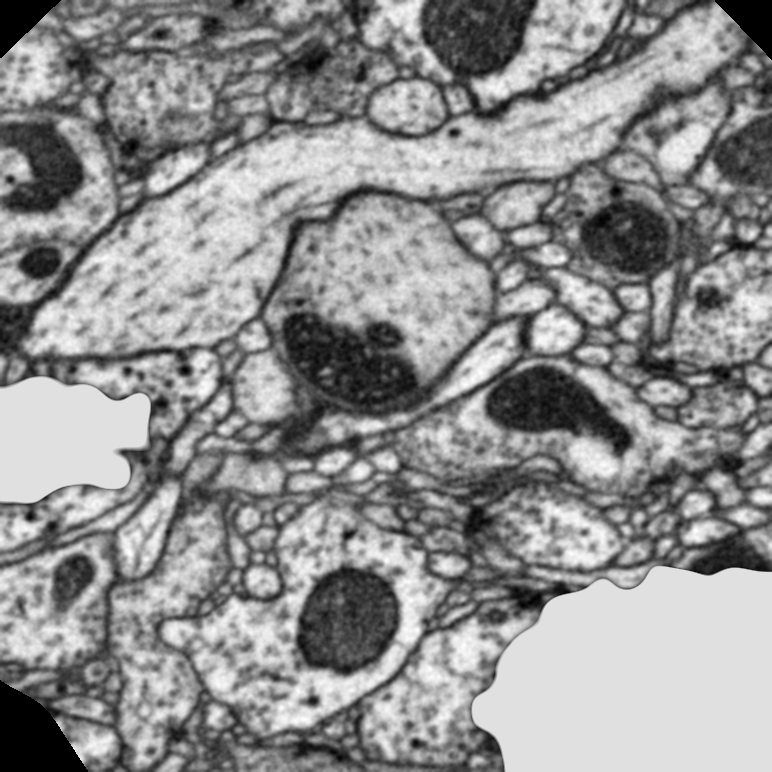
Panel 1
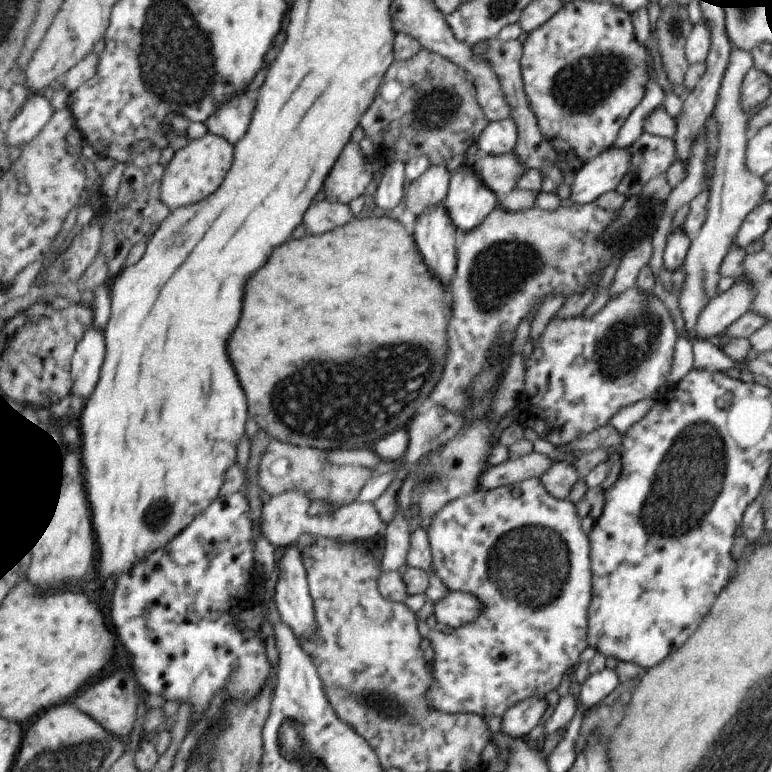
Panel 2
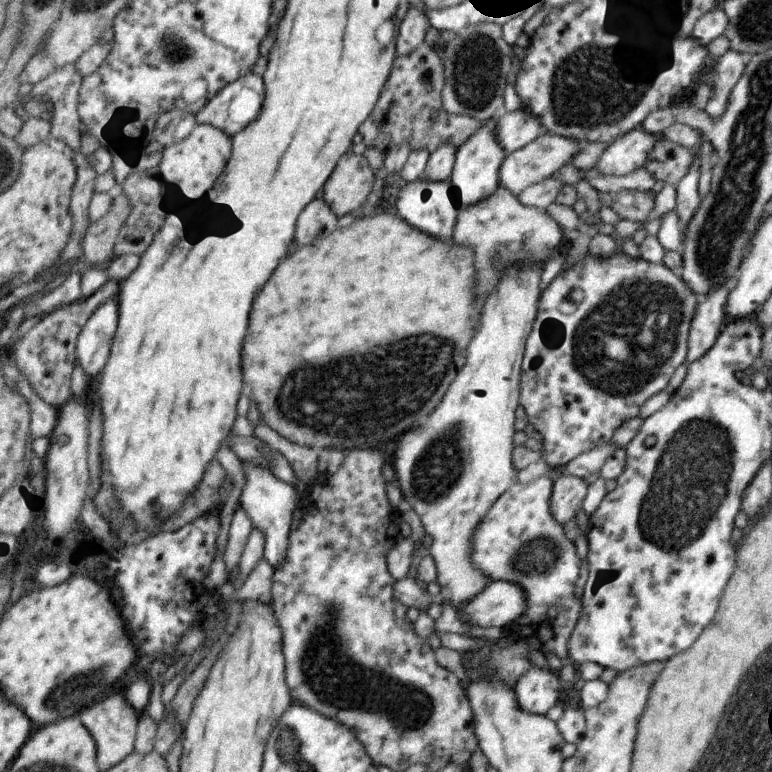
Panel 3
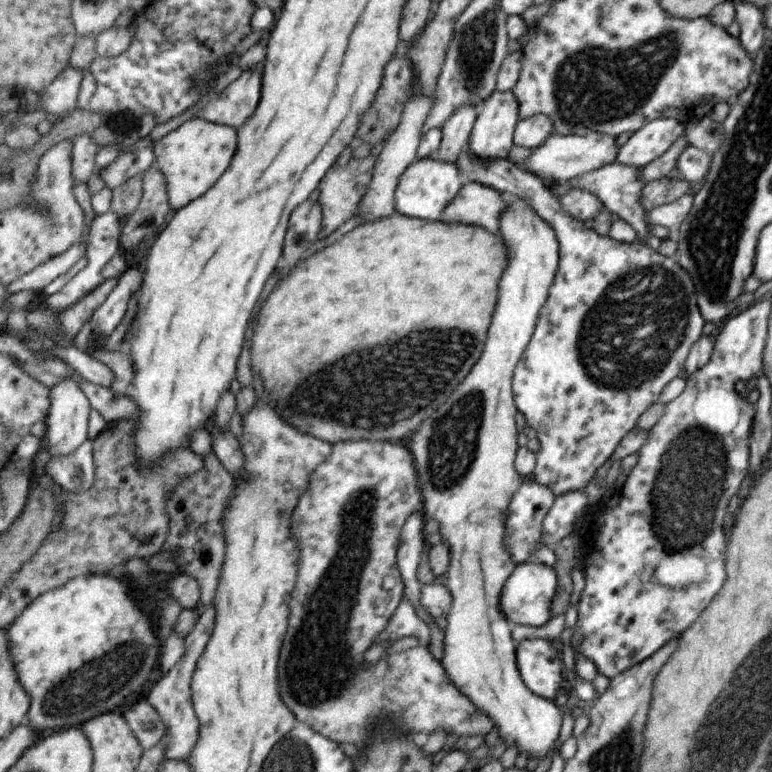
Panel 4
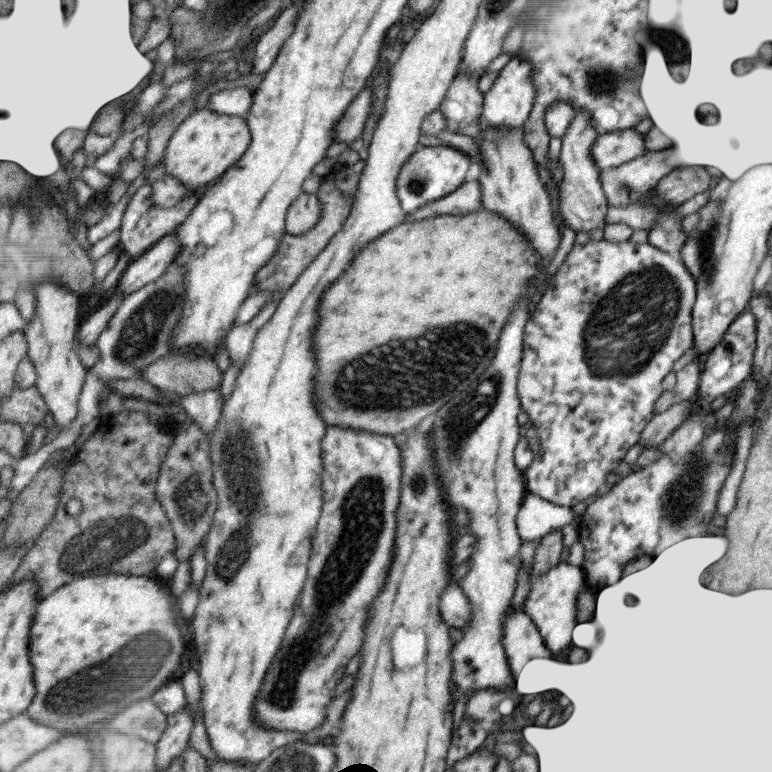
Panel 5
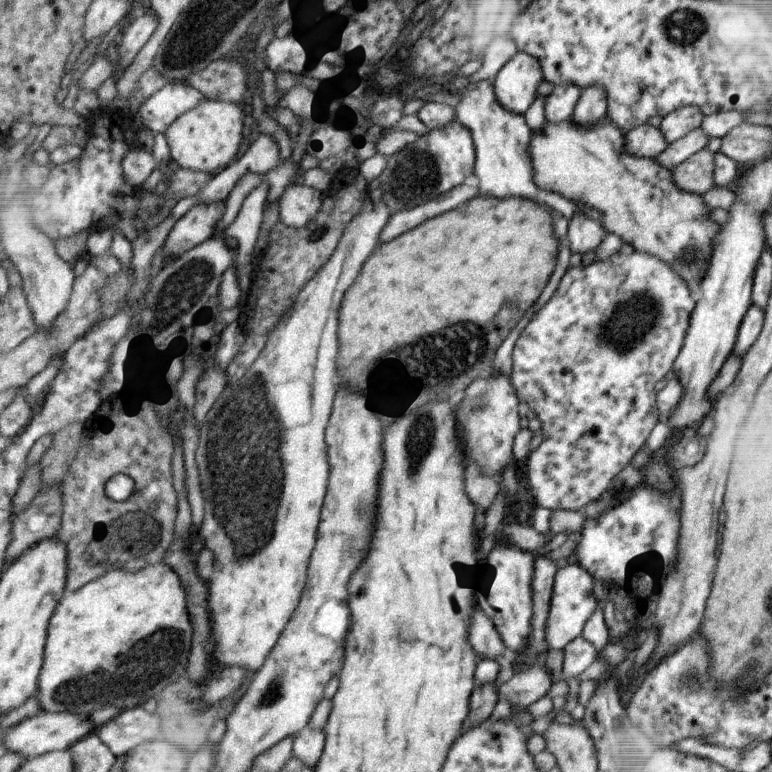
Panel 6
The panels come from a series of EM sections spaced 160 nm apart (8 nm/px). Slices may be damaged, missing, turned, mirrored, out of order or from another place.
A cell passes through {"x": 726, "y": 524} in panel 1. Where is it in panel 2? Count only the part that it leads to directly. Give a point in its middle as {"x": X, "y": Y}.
{"x": 759, "y": 221}

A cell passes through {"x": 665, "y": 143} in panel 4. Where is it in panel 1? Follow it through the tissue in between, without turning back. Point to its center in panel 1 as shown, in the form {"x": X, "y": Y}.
{"x": 667, "y": 392}

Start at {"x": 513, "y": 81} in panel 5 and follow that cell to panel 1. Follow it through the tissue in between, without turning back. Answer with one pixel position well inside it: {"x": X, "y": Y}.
{"x": 554, "y": 331}

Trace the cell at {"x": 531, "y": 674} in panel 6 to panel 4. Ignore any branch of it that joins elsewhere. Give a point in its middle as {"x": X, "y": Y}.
{"x": 350, "y": 525}

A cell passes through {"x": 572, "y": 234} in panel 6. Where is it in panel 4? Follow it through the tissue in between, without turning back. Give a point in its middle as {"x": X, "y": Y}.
{"x": 582, "y": 205}

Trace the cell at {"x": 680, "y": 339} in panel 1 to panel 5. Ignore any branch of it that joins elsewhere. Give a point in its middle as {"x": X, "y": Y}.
{"x": 623, "y": 51}

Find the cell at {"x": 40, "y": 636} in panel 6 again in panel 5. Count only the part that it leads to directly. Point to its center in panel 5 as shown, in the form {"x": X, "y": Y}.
{"x": 0, "y": 679}

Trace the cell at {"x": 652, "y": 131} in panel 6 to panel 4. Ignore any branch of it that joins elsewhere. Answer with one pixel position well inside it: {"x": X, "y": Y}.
{"x": 561, "y": 158}

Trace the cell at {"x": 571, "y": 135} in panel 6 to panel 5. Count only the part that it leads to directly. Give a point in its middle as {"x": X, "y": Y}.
{"x": 664, "y": 235}

